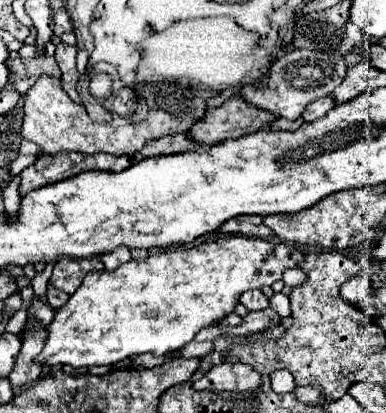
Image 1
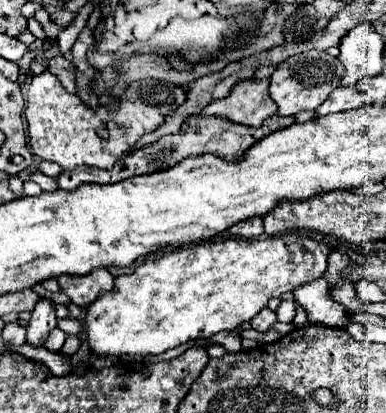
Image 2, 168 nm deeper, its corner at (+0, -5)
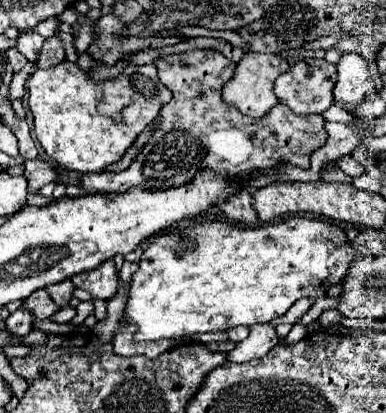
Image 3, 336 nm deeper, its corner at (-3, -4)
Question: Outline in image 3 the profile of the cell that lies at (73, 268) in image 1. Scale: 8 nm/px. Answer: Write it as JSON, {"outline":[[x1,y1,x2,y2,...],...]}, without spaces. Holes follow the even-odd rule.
{"outline":[[109,259,101,263,99,267,73,275,73,285,79,289,85,289,97,299,111,299,117,291,117,275,115,275,115,263]]}

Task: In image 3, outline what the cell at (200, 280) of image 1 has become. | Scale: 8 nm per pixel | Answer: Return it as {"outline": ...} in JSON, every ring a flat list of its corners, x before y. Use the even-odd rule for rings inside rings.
{"outline":[[295,215,259,227,239,227,225,221,191,221,159,235,145,249,139,261,139,271,133,273,127,289,123,309,125,319,121,319,121,327,135,325,137,331,133,339,143,343,227,331,239,325,251,327,255,323,267,323,281,317,301,297,323,297,331,285,345,277,353,259,355,251,345,231,333,223,313,217]]}

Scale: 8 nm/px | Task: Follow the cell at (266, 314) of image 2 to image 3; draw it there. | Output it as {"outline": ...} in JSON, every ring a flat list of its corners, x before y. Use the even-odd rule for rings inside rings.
{"outline":[[271,323,253,325,249,337,235,343,235,349,227,351,225,357,229,361,235,361,235,363,245,363,245,361,259,359,259,357,267,355,269,349,275,345,277,345,277,333,275,333,275,327]]}

